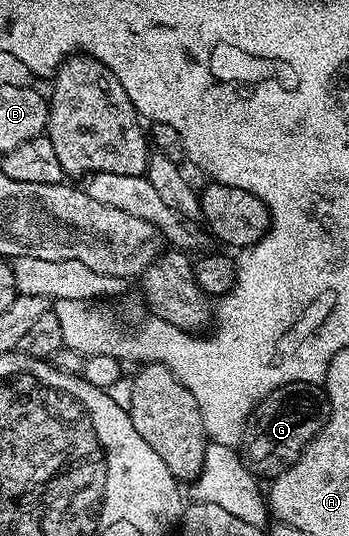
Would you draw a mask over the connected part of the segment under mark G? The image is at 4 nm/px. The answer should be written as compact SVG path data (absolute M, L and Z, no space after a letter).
M294 382L277 388L251 411L243 433L241 457L244 465L260 479L274 480L300 458L303 450L325 428L331 405L322 385Z

